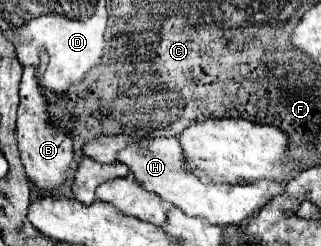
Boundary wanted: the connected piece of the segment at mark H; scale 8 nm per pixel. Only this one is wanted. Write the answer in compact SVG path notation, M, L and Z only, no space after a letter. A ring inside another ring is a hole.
M152 137L140 141L134 139L128 147L124 147L118 153L118 161L128 165L130 173L144 189L160 195L166 203L180 207L186 215L204 217L214 225L232 225L240 223L248 215L254 215L258 211L260 193L266 193L266 181L236 183L236 185L202 183L202 179L196 177L196 173L186 169L186 161L182 161L182 151L178 149L176 139L164 139L164 137Z

